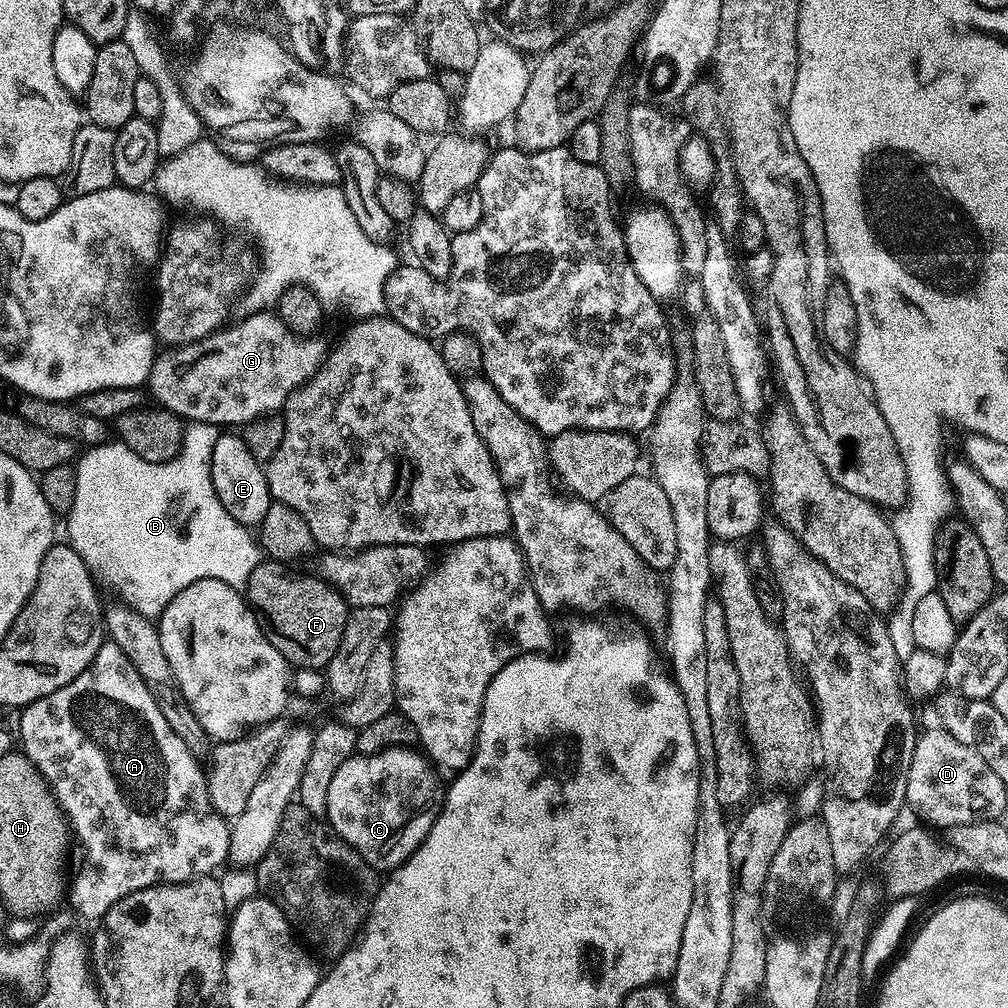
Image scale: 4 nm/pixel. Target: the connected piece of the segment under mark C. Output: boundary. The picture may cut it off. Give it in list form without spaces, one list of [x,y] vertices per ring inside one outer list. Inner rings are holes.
[[[415,747],[387,748],[369,756],[354,754],[338,766],[330,782],[330,790],[326,793],[327,823],[351,848],[358,850],[377,873],[387,874],[406,863],[426,834],[430,834],[430,826],[434,826],[440,809],[444,807],[446,784],[440,781],[439,774],[427,755]]]

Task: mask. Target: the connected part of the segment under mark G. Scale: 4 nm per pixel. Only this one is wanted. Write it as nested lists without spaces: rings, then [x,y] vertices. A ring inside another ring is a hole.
[[[275,311],[245,317],[237,328],[226,326],[205,340],[165,347],[148,375],[146,388],[153,401],[185,421],[217,426],[243,426],[259,416],[279,413],[288,395],[319,370],[326,344],[324,348],[320,338],[296,336]]]

